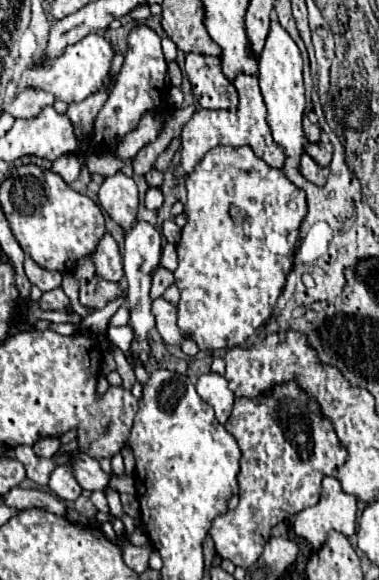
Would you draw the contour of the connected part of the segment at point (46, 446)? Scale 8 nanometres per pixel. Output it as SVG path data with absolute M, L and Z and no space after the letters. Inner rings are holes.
M43 439L33 447L33 451L41 457L53 457L59 451L59 439Z

